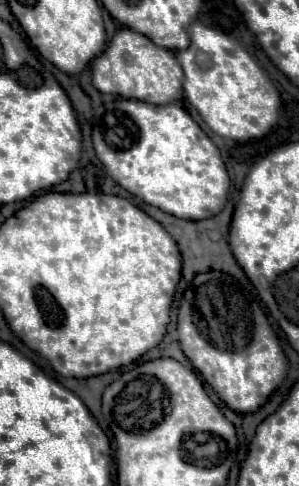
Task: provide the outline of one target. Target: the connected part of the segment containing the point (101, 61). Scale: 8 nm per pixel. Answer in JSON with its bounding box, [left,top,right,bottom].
[92,27,184,105]

